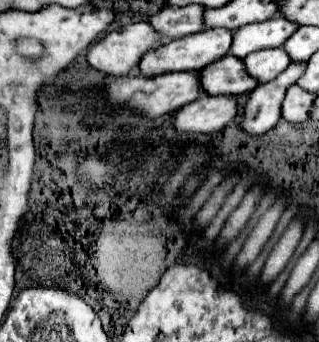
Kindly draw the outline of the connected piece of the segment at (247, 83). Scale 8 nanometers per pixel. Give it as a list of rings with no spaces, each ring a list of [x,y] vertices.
[[[225,54],[211,66],[201,68],[197,74],[203,92],[211,96],[243,94],[257,86],[257,82],[243,70],[243,60],[231,58],[231,54]]]

